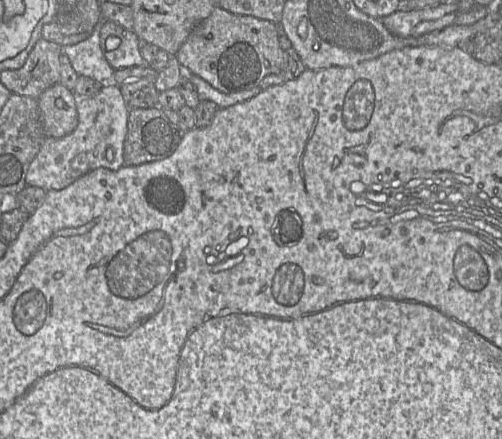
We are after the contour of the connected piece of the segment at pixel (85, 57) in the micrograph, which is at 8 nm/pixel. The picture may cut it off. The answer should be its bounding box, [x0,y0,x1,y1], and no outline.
[62,17,115,84]

